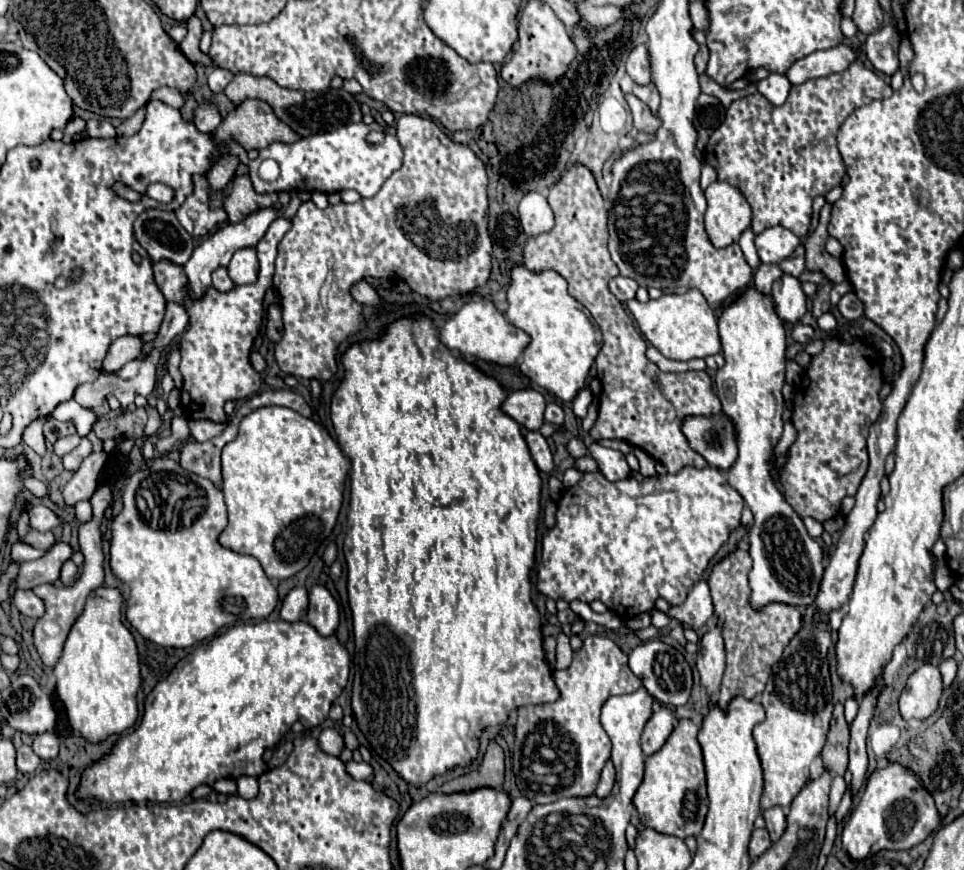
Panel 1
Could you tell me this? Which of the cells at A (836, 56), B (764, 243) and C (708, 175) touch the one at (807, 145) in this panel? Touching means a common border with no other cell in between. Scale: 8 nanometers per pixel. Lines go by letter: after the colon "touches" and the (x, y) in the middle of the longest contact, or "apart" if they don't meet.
A: touches (826, 75)
B: touches (783, 227)
C: touches (713, 167)

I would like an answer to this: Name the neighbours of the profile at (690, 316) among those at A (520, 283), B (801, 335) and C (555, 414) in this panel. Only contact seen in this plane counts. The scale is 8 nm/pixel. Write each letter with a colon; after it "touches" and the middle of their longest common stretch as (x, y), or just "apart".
A: apart
B: apart
C: apart

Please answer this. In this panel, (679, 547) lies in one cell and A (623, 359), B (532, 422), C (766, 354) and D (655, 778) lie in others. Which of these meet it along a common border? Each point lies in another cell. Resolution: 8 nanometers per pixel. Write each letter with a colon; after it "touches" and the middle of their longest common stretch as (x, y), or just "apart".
A: touches (685, 466)
B: apart
C: touches (735, 489)
D: apart

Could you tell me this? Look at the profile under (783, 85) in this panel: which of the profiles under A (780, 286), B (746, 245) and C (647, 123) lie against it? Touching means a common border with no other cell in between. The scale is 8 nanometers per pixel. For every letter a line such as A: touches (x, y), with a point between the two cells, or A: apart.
A: apart
B: apart
C: apart

